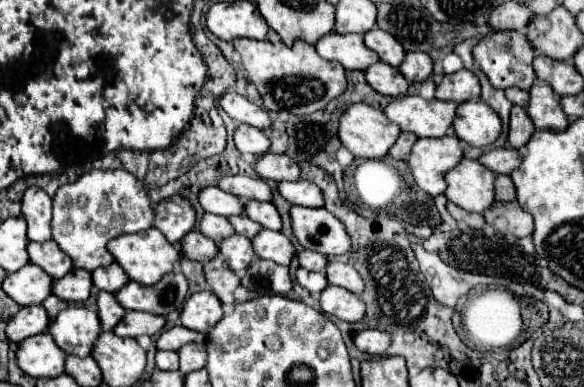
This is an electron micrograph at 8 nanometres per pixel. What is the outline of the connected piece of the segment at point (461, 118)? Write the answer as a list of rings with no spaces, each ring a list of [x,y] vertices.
[[[466,101],[458,105],[454,133],[468,145],[488,147],[502,133],[502,119],[482,101]]]

